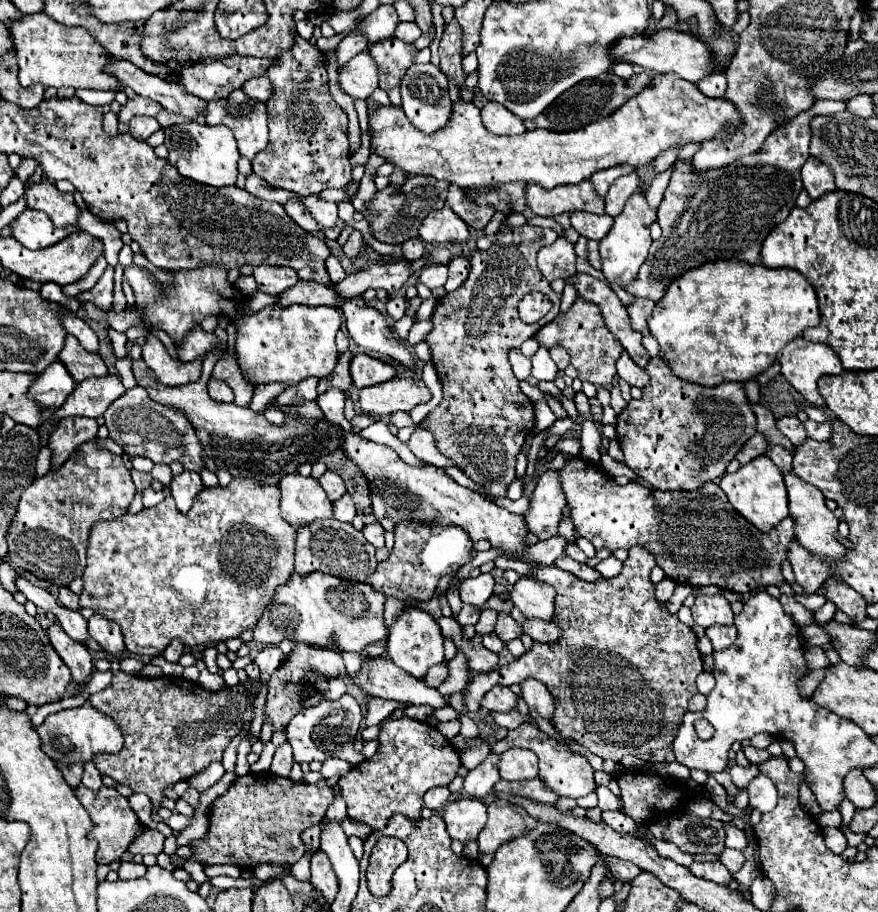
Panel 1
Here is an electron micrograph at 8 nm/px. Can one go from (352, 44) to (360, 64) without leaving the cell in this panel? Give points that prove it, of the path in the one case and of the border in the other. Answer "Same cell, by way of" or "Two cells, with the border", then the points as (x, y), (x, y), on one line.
Two cells, with the border (339, 70), (355, 55), (358, 55), (361, 51), (368, 50)

